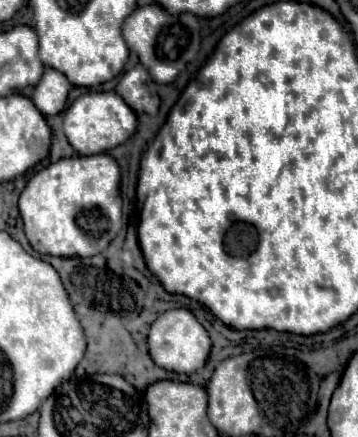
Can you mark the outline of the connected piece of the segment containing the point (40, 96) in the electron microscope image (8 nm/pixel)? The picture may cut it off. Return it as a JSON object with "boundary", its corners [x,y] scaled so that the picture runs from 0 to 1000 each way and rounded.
{"boundary":[[[134,153],[112,190],[95,199],[89,231],[112,249],[112,259],[123,259],[128,268],[156,263],[179,249],[179,236],[190,227],[190,204],[196,204],[190,181],[168,162]]]}

